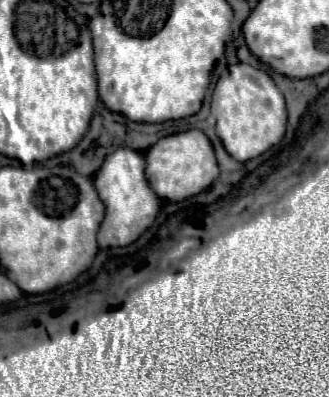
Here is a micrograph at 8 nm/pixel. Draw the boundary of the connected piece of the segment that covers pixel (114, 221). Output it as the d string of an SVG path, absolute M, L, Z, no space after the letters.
M121 147L115 153L107 155L101 169L93 177L93 183L101 201L105 203L105 219L99 229L97 241L99 247L127 247L135 243L145 229L149 229L155 223L155 217L159 213L159 197L151 191L145 179L145 159L141 153Z

